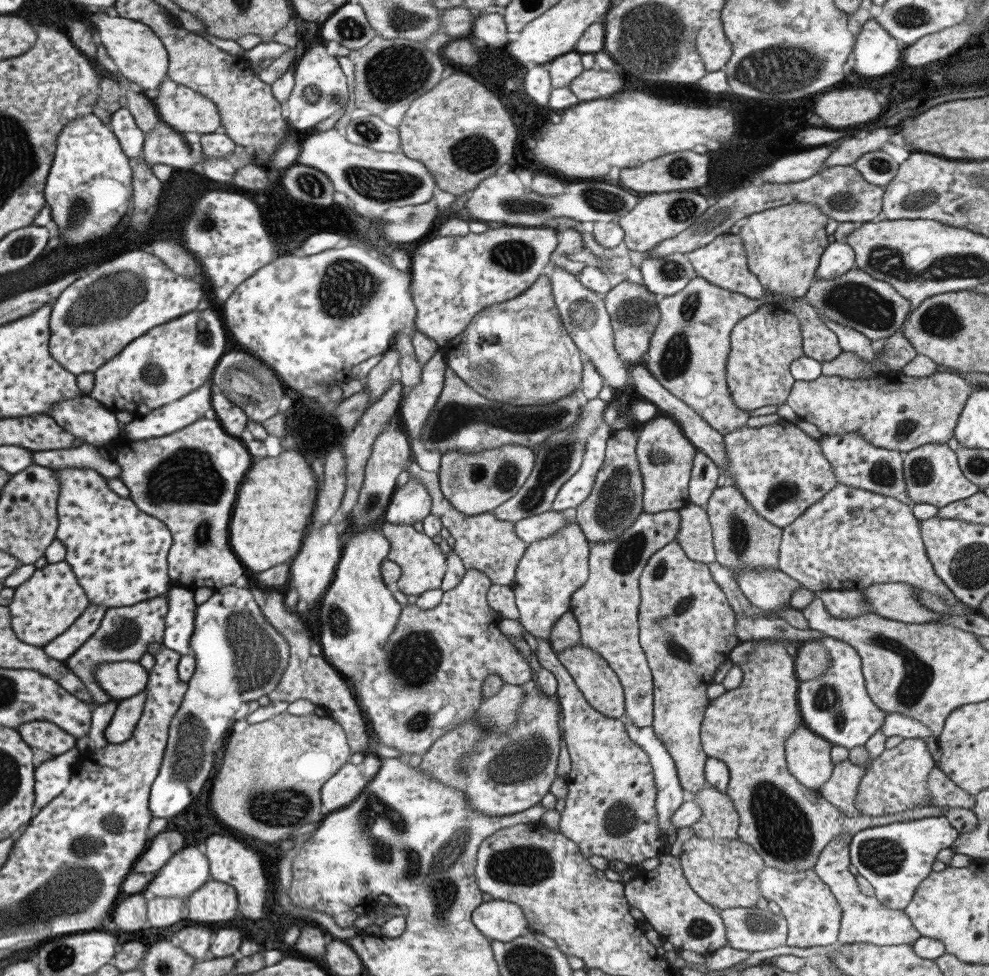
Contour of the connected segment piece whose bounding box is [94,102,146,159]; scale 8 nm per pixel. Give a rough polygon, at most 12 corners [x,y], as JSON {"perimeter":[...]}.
{"perimeter":[[98,103],[95,114],[108,122],[129,158],[143,157],[144,130],[126,107],[115,113]]}

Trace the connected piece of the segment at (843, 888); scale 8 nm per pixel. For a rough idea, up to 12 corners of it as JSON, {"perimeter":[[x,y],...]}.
{"perimeter":[[851,836],[819,853],[816,875],[841,909],[839,944],[911,944],[901,910],[865,896],[849,873]]}

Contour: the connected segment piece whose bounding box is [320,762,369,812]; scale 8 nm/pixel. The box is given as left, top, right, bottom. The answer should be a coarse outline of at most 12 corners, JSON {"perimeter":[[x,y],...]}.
{"perimeter":[[341,766],[320,788],[323,811],[341,809],[365,790],[360,767]]}

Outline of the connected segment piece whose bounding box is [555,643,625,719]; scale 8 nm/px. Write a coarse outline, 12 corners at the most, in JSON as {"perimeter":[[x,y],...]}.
{"perimeter":[[579,643],[555,652],[589,706],[625,716],[621,683]]}

